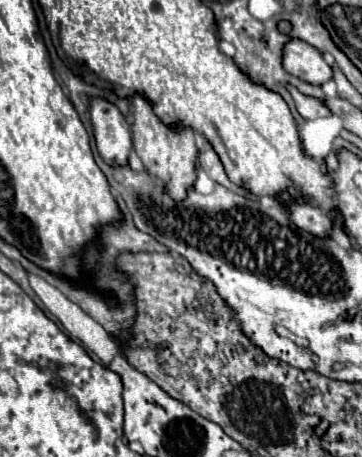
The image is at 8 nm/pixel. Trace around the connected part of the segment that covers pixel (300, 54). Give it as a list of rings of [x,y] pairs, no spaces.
[[[288,41],[284,47],[284,69],[312,85],[324,85],[326,81],[332,79],[332,67],[324,61],[322,53],[318,49],[314,49],[312,45],[306,45],[304,41]]]

